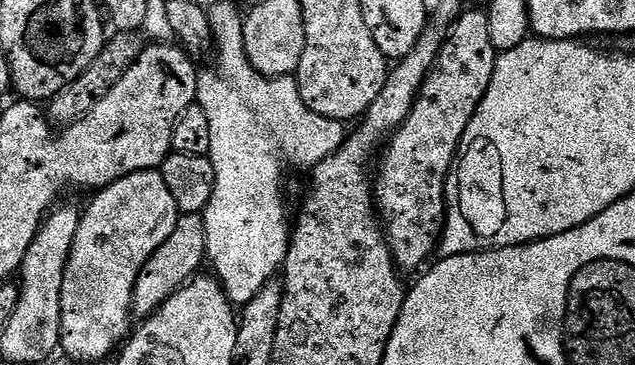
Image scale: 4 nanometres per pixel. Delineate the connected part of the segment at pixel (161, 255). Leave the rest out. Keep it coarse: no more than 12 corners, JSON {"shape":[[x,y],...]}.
{"shape":[[197,213],[144,263],[132,313],[151,317],[207,260]]}

